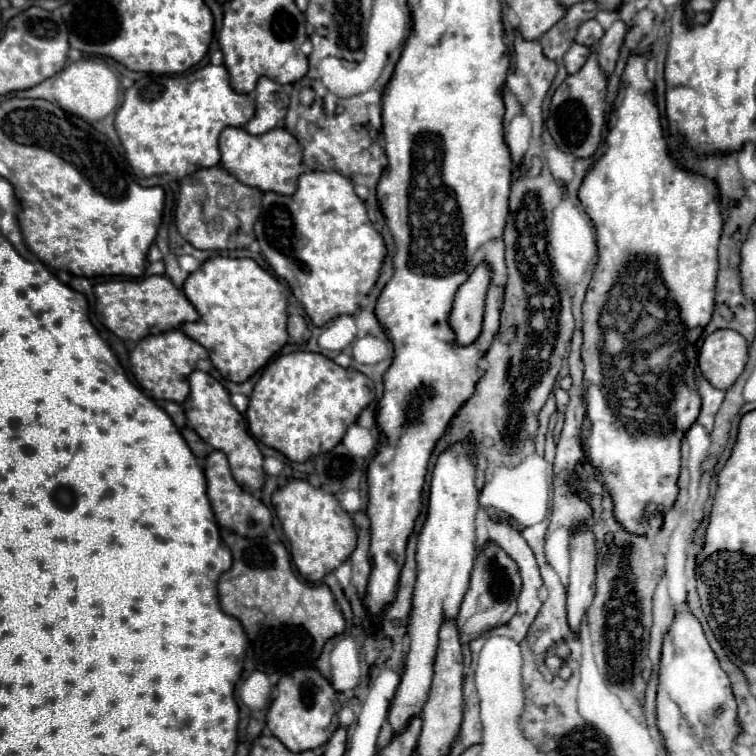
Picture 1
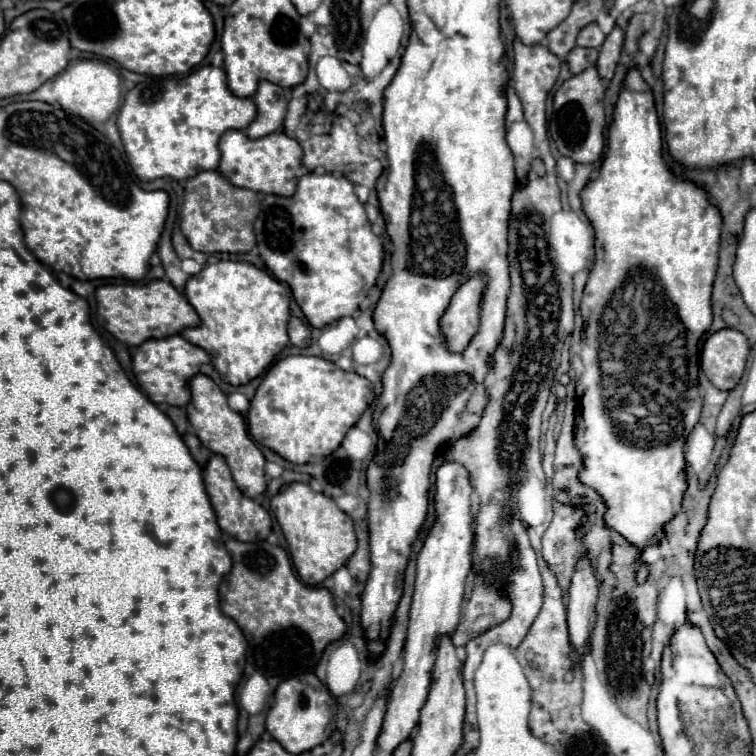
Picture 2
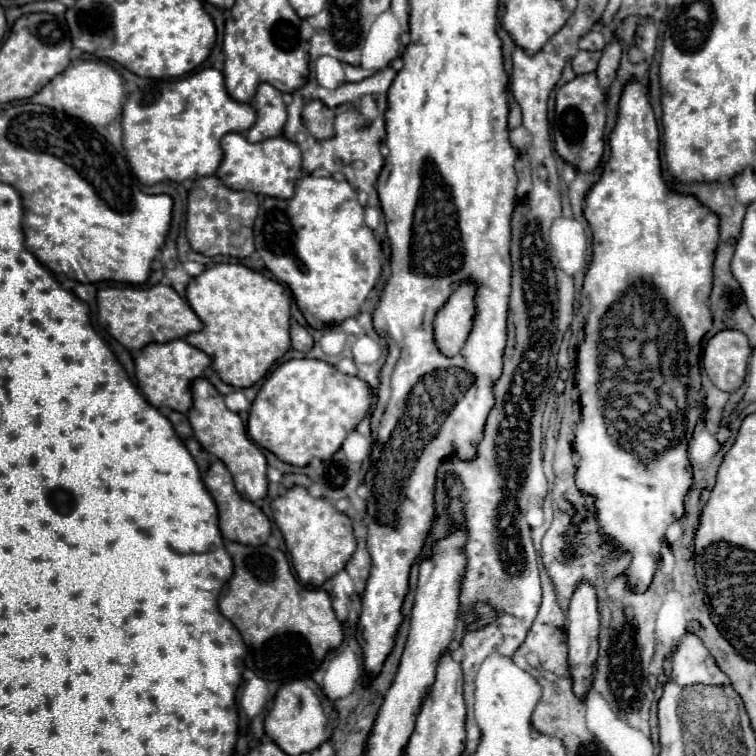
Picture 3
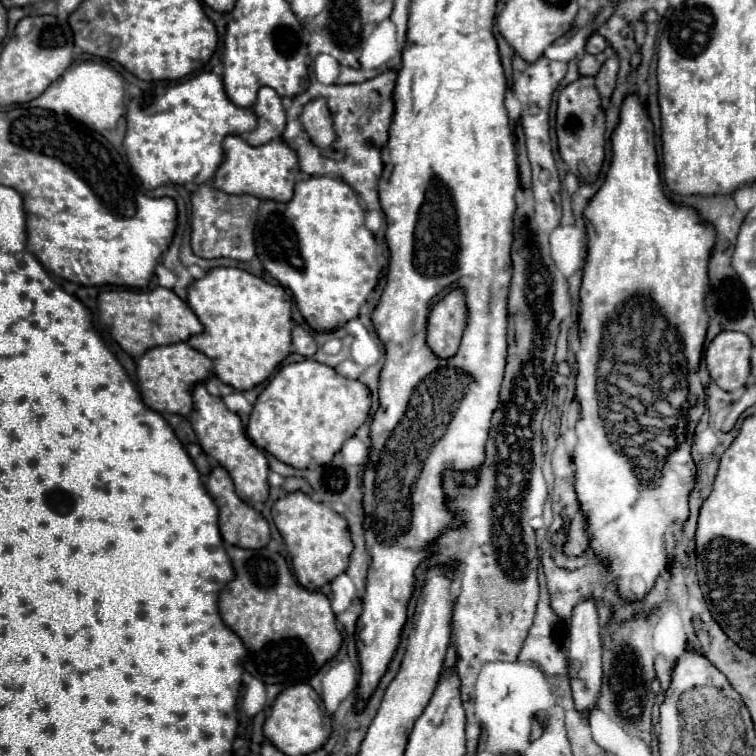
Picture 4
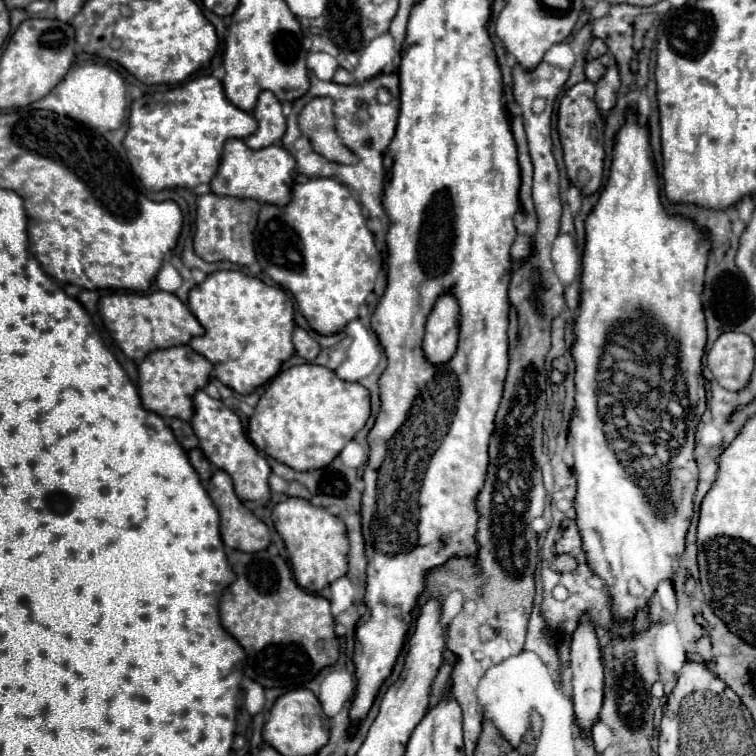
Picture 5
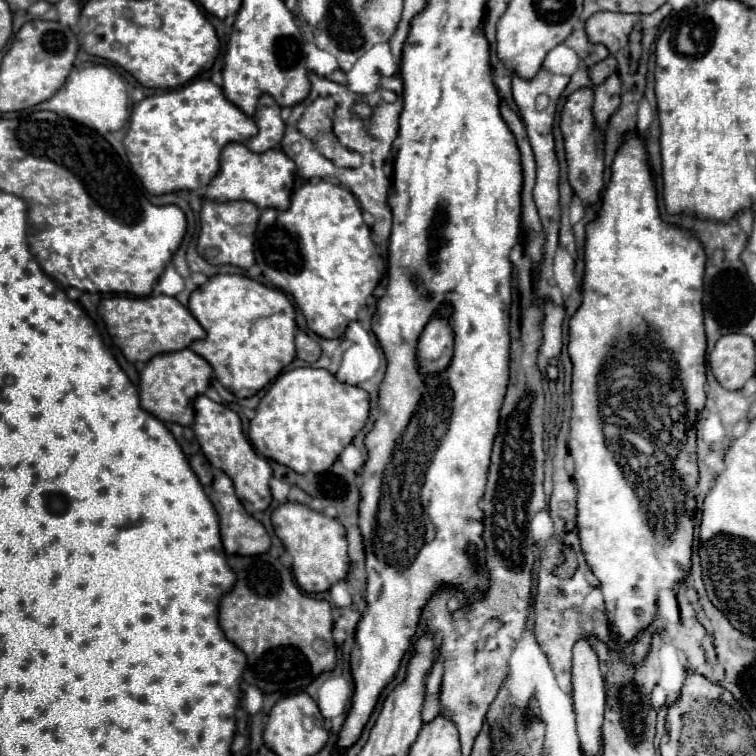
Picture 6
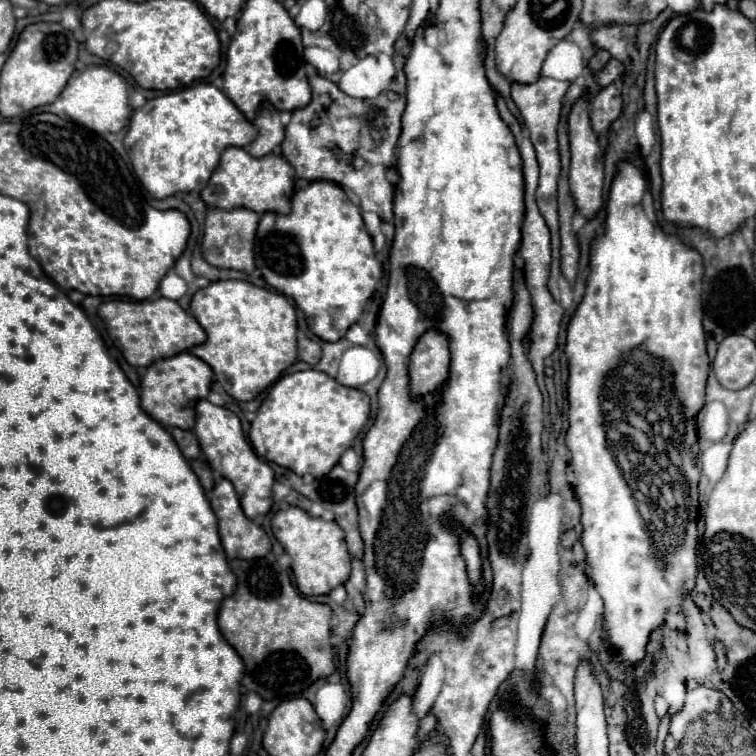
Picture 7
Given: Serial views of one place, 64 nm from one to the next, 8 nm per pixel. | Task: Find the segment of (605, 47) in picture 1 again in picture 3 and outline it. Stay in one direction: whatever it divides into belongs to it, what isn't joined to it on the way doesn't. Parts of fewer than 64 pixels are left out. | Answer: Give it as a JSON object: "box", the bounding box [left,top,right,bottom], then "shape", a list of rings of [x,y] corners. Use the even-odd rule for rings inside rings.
{"box":[598,36,622,88],"shape":[[[612,36],[612,40],[606,44],[604,52],[602,52],[602,58],[600,58],[600,64],[598,64],[598,82],[602,88],[608,88],[616,76],[616,70],[618,70],[618,64],[620,64],[620,54],[622,54],[622,46],[620,46],[620,40],[616,40],[616,36]]]}

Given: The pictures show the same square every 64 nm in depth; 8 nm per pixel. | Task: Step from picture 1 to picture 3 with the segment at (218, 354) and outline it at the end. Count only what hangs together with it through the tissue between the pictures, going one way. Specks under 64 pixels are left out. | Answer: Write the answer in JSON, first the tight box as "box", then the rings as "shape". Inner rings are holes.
{"box":[184,264,292,388],"shape":[[[216,264],[188,282],[186,298],[204,328],[190,332],[184,340],[206,352],[222,382],[234,388],[248,388],[264,378],[274,362],[290,348],[292,294],[286,286],[266,278],[262,272],[242,264]]]}

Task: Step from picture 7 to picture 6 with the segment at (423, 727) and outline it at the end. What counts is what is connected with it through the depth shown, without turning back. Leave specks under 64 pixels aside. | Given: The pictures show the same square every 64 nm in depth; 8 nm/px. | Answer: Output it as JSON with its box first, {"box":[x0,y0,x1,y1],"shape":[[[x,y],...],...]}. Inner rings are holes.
{"box":[422,690,442,722],"shape":[[[438,690],[436,694],[432,694],[432,696],[426,700],[424,710],[422,710],[422,718],[424,718],[424,722],[430,722],[430,720],[436,718],[440,712],[442,712],[442,708],[440,708],[440,690]]]}

